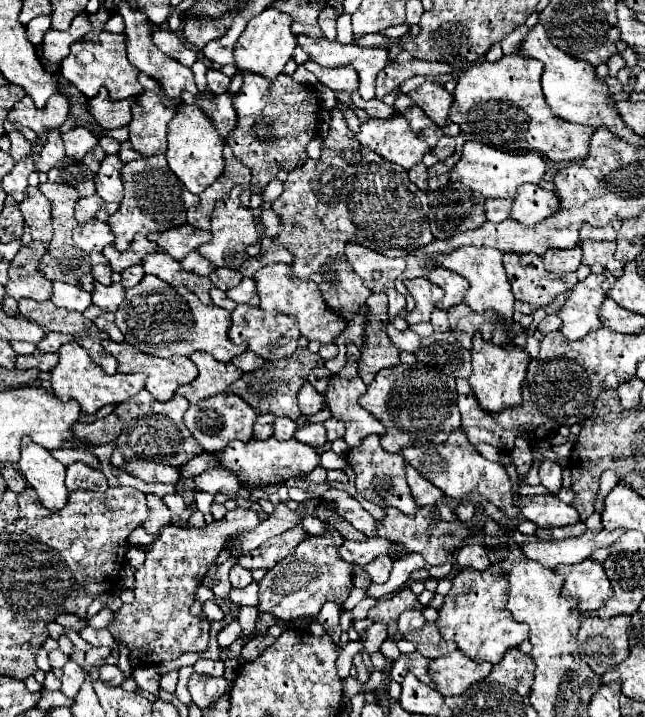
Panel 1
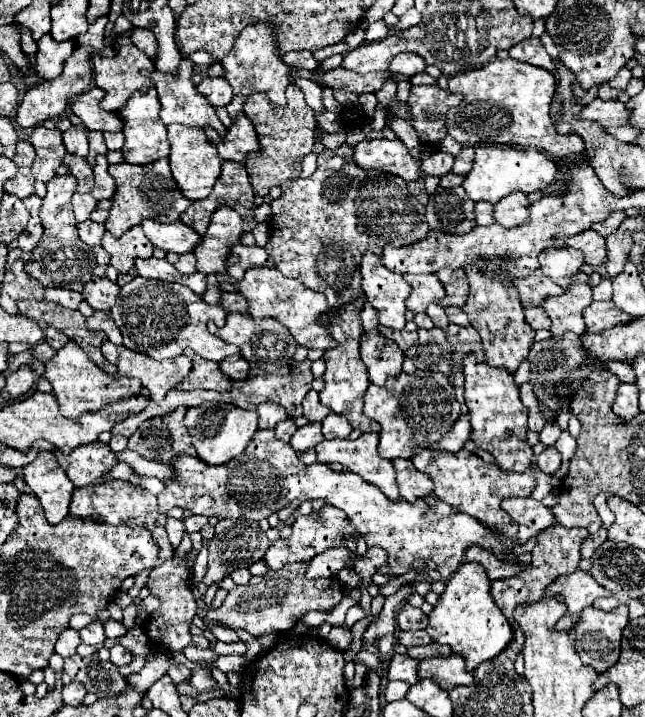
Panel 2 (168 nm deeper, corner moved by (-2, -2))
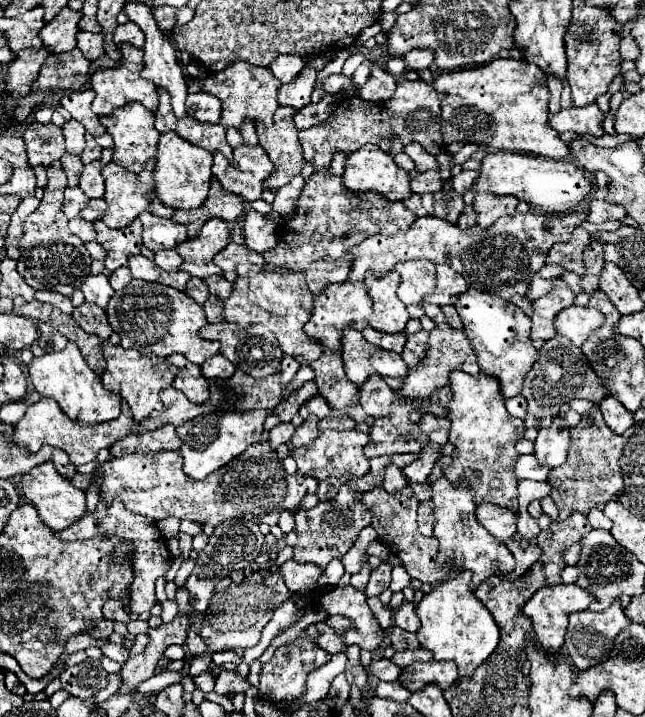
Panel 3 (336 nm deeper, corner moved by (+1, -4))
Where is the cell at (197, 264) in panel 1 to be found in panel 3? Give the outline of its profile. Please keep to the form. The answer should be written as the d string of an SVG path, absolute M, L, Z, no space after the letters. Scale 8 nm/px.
M170 249L170 251L160 251L160 253L156 253L154 263L156 263L160 269L164 269L164 271L178 271L178 267L182 265L182 257L180 257L174 249Z

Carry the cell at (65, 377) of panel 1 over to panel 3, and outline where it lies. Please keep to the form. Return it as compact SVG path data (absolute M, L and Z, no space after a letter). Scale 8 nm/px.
M68 343L62 351L34 357L32 363L28 365L28 375L34 389L42 397L58 401L62 411L68 413L68 417L80 425L98 425L104 421L112 421L120 415L122 397L102 387L100 377L88 367L80 349L74 343Z

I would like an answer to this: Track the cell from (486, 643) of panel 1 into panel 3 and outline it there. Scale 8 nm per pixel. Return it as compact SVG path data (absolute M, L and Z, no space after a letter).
M460 571L454 579L434 585L434 589L416 605L416 613L422 623L416 633L420 647L428 649L436 661L454 661L460 677L472 677L476 667L496 649L500 637L496 621L468 589L470 579L472 573Z

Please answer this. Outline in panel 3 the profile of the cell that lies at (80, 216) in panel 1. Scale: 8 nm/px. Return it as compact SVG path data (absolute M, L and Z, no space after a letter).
M78 187L66 189L66 197L62 201L62 209L64 209L64 213L66 213L68 219L76 217L86 205L88 205L88 197Z

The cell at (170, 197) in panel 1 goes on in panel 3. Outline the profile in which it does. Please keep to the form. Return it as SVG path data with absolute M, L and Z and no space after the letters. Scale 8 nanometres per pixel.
M154 159L148 161L144 165L144 169L140 173L130 173L126 171L124 167L116 165L116 163L108 163L104 165L102 169L102 175L106 179L106 193L104 193L104 199L108 203L108 209L106 213L102 215L102 221L112 227L112 229L120 229L124 225L128 225L130 221L134 221L142 211L148 211L156 217L172 217L174 209L162 205L156 197L156 191L154 191L154 179L152 179L152 171L154 171Z

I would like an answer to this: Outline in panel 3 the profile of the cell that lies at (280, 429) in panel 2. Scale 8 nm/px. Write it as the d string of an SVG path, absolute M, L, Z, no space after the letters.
M280 423L278 427L270 429L270 445L272 445L272 449L276 449L282 443L290 443L290 439L294 435L294 429L296 427L292 423Z

